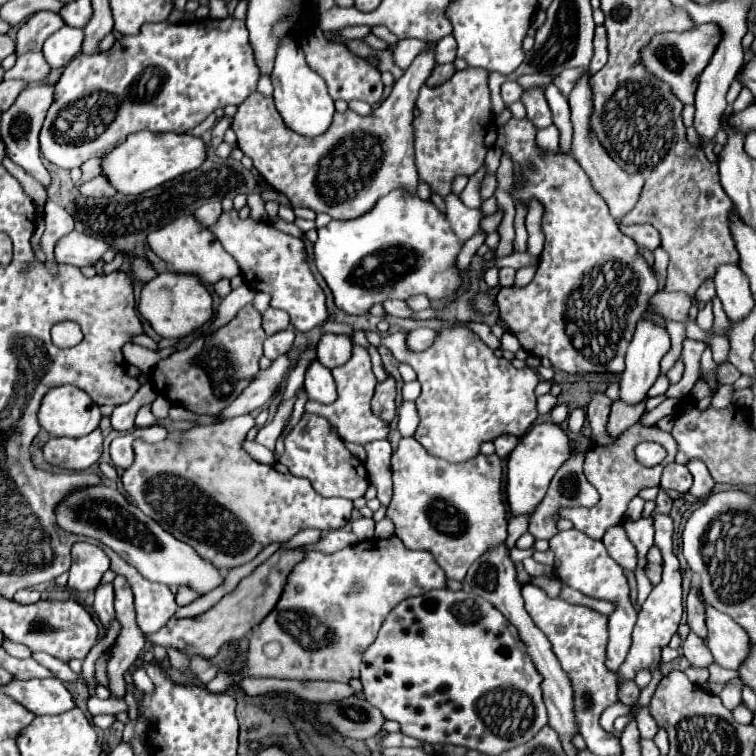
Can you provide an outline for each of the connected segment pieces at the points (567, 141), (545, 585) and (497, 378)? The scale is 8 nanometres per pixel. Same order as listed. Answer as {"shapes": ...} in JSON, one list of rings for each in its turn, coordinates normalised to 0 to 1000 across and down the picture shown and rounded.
{"shapes":[[[[729,110],[721,118],[721,128],[726,134],[729,149],[731,149],[731,163],[739,168],[742,173],[742,200],[753,202],[755,194],[755,160],[753,160],[753,136],[750,131],[742,126],[742,120],[737,120],[737,115]]],[[[731,758],[702,765],[701,771],[718,779],[729,791],[738,790],[742,782],[742,770]]],[[[599,433],[599,435],[583,435],[578,451],[565,464],[544,464],[538,459],[538,440],[517,440],[507,447],[499,438],[484,437],[484,447],[496,459],[507,456],[522,470],[528,480],[544,483],[552,493],[552,504],[557,507],[557,522],[549,530],[552,546],[554,546],[554,565],[549,570],[549,581],[570,599],[578,602],[594,612],[607,612],[615,607],[623,607],[634,599],[634,589],[639,583],[652,583],[657,575],[676,573],[684,578],[692,578],[708,554],[713,552],[708,538],[708,512],[713,507],[710,491],[694,485],[681,488],[668,472],[655,472],[652,462],[647,462],[626,438],[615,433]]]]}

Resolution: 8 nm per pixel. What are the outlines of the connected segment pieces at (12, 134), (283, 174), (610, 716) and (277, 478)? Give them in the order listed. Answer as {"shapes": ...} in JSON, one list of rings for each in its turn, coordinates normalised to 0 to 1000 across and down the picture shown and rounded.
{"shapes":[[[[46,110],[46,112],[33,112],[33,118],[22,126],[20,136],[1,149],[1,181],[9,192],[12,208],[28,218],[38,231],[44,231],[57,247],[67,245],[67,231],[65,226],[57,221],[54,216],[54,205],[52,205],[52,173],[57,165],[57,157],[62,152],[62,144],[70,136],[70,123],[73,123],[73,110]]],[[[575,57],[565,60],[567,62],[546,78],[536,99],[528,107],[522,107],[517,126],[501,142],[496,142],[488,155],[475,155],[467,147],[443,149],[440,168],[435,168],[435,173],[425,179],[425,184],[398,184],[398,179],[388,179],[388,173],[377,168],[358,128],[353,131],[343,123],[329,126],[313,142],[306,165],[306,171],[313,179],[313,194],[335,213],[335,221],[345,229],[345,234],[366,255],[377,258],[385,266],[385,274],[406,274],[417,282],[433,282],[440,290],[470,290],[472,284],[480,284],[493,271],[493,266],[515,255],[520,247],[541,247],[541,253],[549,255],[554,231],[546,216],[546,142],[554,118],[562,112],[565,102],[573,97],[578,86]]],[[[824,930],[808,933],[808,935],[800,938],[800,943],[795,946],[795,962],[798,962],[800,967],[808,967],[811,972],[819,975],[819,970],[811,964],[811,954],[813,954],[816,948],[821,948],[821,946],[829,946],[829,943],[835,943],[835,935],[829,935],[829,933],[824,933]]],[[[327,546],[295,560],[224,573],[224,578],[213,586],[197,589],[184,583],[176,589],[176,615],[160,628],[163,647],[194,684],[208,689],[234,713],[250,718],[269,739],[276,739],[292,755],[329,745],[348,724],[358,718],[380,718],[393,708],[393,702],[440,702],[456,697],[464,689],[467,663],[446,657],[430,660],[411,644],[406,634],[390,631],[385,626],[372,626],[358,615],[348,615],[332,607],[321,594],[321,583],[335,562],[337,554]]]]}

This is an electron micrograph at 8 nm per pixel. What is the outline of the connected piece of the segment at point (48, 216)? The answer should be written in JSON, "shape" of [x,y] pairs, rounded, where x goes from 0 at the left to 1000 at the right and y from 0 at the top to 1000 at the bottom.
{"shape":[[[70,266],[61,267],[58,283],[60,306],[53,324],[57,327],[62,343],[73,343],[70,329],[81,313],[86,313],[97,306],[97,287]]]}

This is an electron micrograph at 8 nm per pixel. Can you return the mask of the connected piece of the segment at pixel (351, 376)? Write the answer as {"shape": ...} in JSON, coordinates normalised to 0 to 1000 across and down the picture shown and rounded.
{"shape":[[[467,456],[464,475],[456,483],[443,485],[438,493],[440,493],[440,501],[443,501],[446,517],[448,517],[446,530],[438,533],[438,536],[425,536],[425,533],[406,530],[403,533],[403,544],[406,546],[425,549],[435,560],[440,560],[446,565],[448,578],[454,583],[464,583],[464,586],[483,589],[483,586],[496,583],[496,581],[512,581],[512,575],[515,575],[515,560],[509,560],[507,554],[496,552],[491,546],[491,538],[488,538],[488,530],[491,530],[493,515],[499,509],[499,501],[496,501],[493,491],[491,491],[491,472],[488,472],[485,462],[478,459],[478,456]]]}

